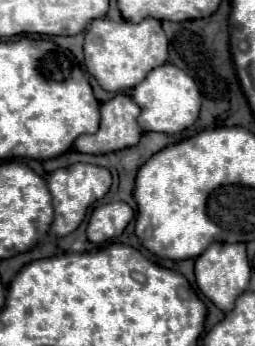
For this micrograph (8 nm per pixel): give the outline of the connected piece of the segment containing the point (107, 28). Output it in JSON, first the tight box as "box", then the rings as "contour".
{"box":[85,17,167,93],"contour":[[[103,17],[95,19],[85,33],[85,67],[105,91],[119,93],[133,89],[153,67],[163,63],[167,63],[167,37],[161,29],[161,21],[157,19],[143,19],[141,23],[115,23]]]}

